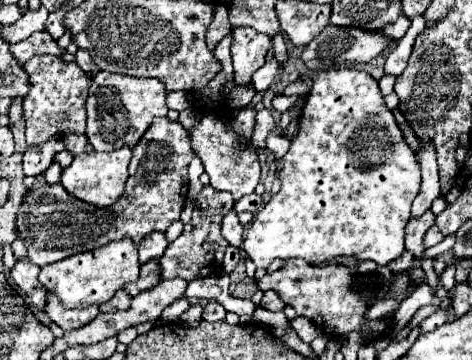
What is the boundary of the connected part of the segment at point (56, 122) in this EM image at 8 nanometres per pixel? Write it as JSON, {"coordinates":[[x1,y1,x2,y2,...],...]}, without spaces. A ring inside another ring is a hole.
{"coordinates":[[39,54,29,58,25,68,33,84,23,100,27,144,41,144,49,136,63,138,67,132,85,132,85,100,89,96,91,78,77,66,77,62,65,62,59,56]]}

